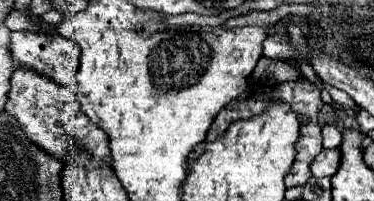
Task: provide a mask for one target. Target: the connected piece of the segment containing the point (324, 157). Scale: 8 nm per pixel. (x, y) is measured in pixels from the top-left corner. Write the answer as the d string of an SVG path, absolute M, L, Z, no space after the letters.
M329 149L329 151L321 151L315 161L311 163L311 173L313 177L321 179L321 177L333 177L335 171L339 169L341 163L341 151L339 149Z

